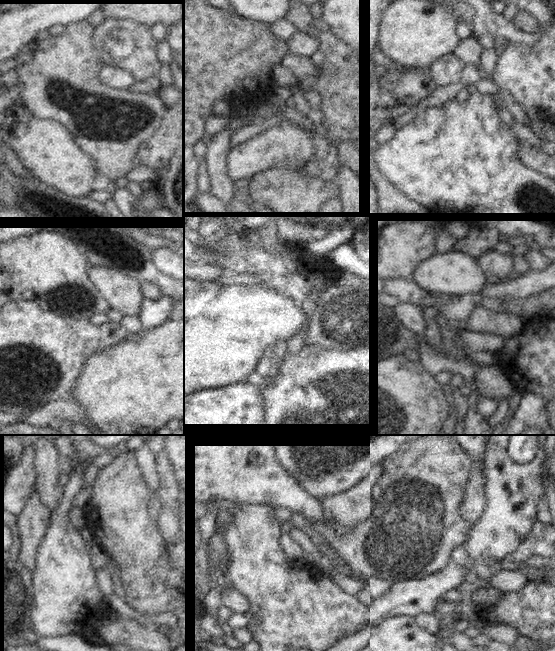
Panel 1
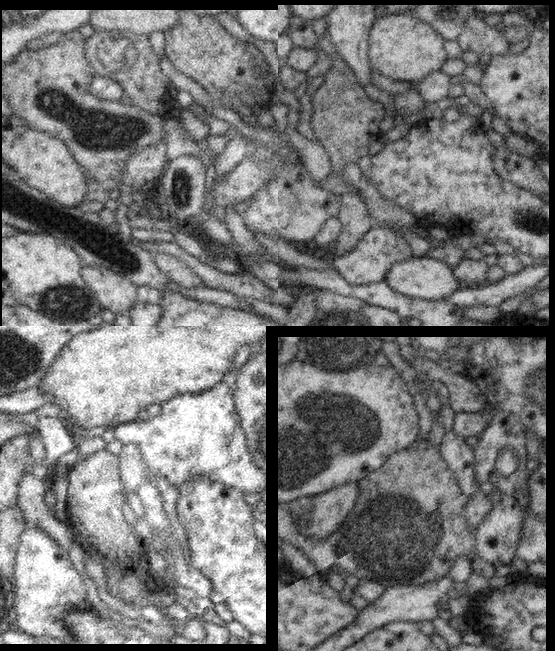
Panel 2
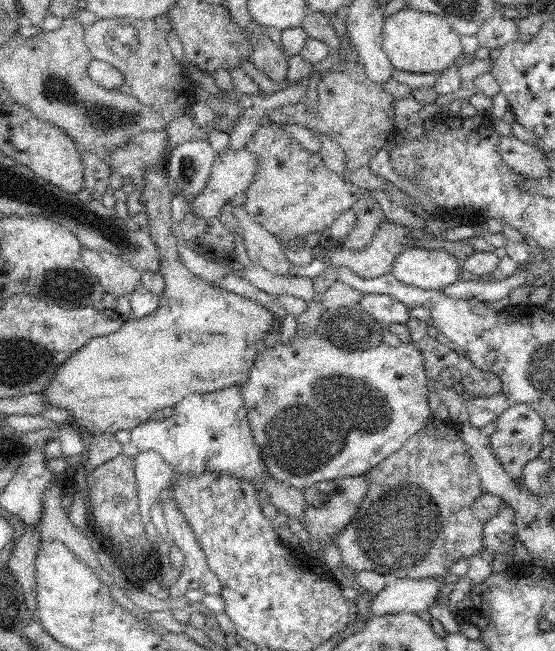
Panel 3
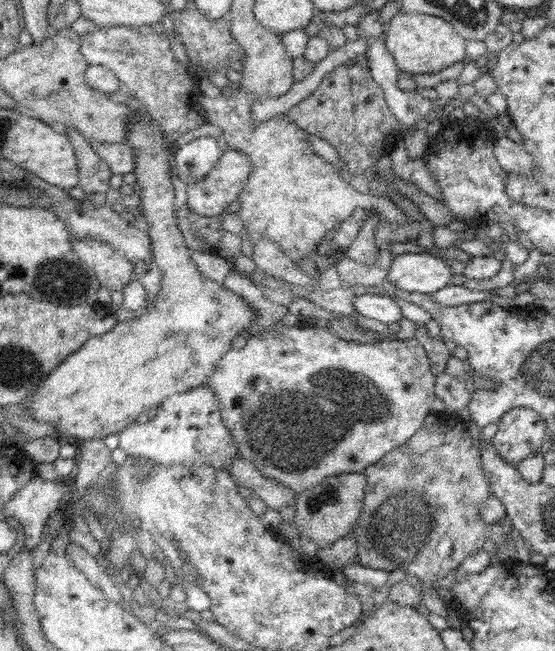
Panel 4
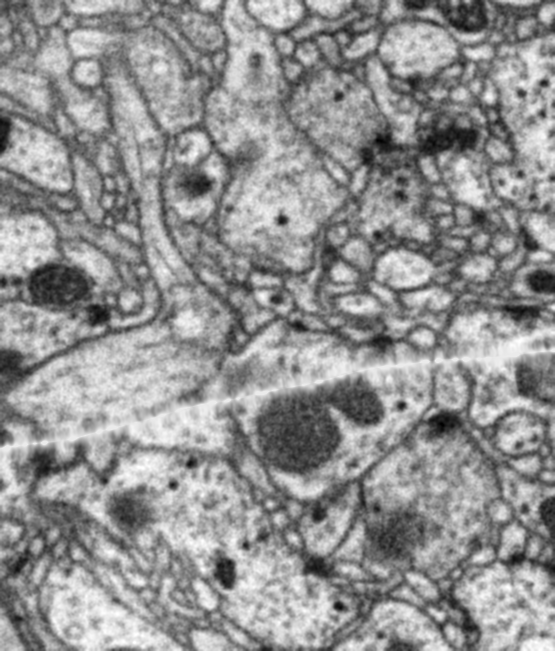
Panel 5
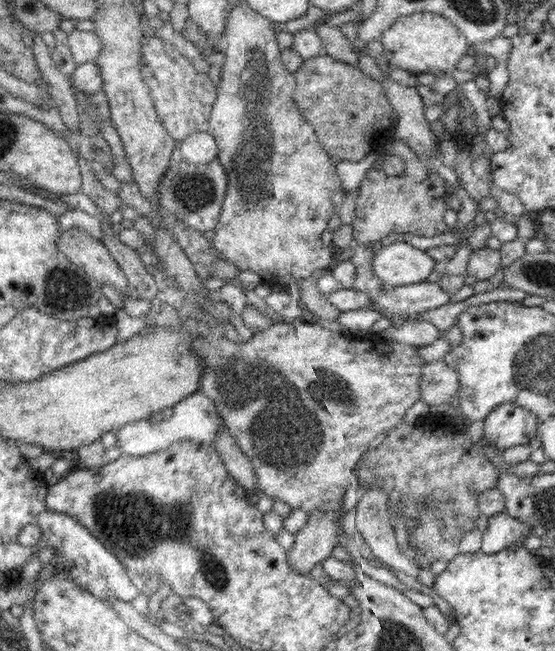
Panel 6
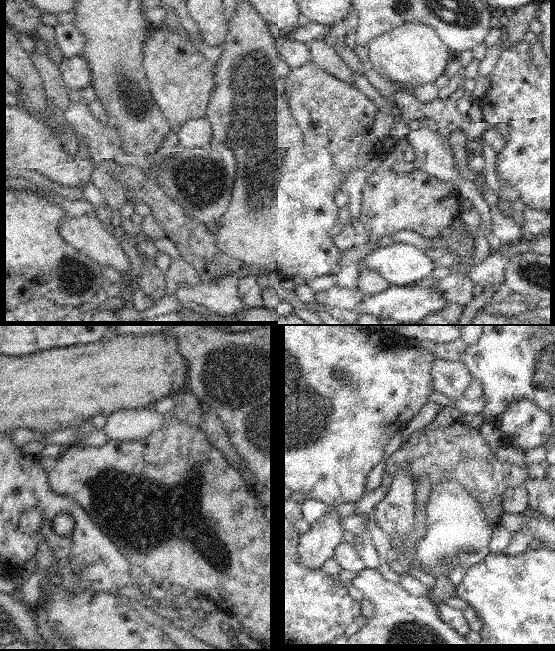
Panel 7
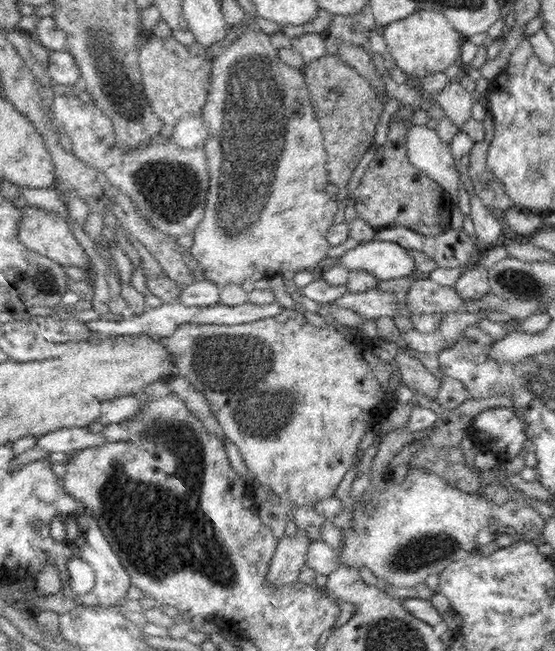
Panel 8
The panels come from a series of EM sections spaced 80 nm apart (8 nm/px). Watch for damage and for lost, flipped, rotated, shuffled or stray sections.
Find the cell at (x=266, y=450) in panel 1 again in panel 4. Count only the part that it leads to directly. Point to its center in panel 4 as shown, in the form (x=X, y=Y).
(x=186, y=429)

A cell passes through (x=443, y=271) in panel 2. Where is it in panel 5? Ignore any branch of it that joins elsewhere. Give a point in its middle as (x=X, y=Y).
(x=398, y=268)

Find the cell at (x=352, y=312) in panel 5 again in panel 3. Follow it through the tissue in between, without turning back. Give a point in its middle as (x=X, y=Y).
(x=387, y=311)

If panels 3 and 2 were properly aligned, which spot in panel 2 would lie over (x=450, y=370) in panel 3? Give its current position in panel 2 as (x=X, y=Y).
(x=433, y=386)

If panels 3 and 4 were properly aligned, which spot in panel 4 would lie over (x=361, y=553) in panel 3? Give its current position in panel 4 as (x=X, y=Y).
(x=366, y=551)

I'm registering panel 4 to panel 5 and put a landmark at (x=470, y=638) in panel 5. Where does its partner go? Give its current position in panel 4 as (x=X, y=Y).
(x=463, y=640)

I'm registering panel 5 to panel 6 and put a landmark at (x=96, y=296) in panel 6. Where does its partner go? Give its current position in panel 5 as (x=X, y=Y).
(x=84, y=291)

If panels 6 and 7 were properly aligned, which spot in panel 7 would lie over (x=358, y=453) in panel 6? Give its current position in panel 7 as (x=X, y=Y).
(x=380, y=451)

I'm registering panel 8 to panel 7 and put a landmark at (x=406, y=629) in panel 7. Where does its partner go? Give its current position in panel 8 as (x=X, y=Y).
(x=381, y=625)

